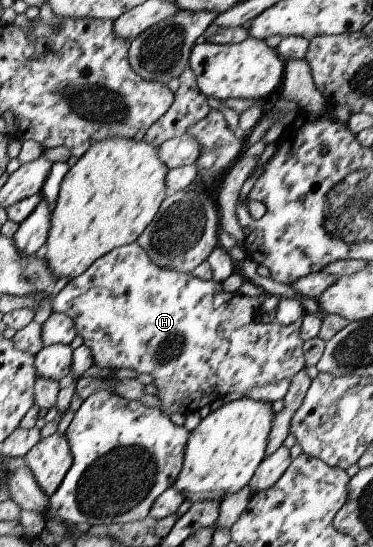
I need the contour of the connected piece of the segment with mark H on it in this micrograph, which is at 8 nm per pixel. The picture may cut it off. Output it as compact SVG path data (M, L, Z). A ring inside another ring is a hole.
M136 241L112 249L94 261L80 277L71 279L54 297L51 311L66 314L74 321L77 335L91 349L98 367L132 369L138 374L151 375L158 389L159 408L168 417L175 413L187 416L232 391L246 393L254 387L293 378L305 368L300 321L290 325L256 321L255 311L265 298L265 292L259 298L244 297L238 292L224 291L222 283L199 279L191 272L162 269L154 265Z

